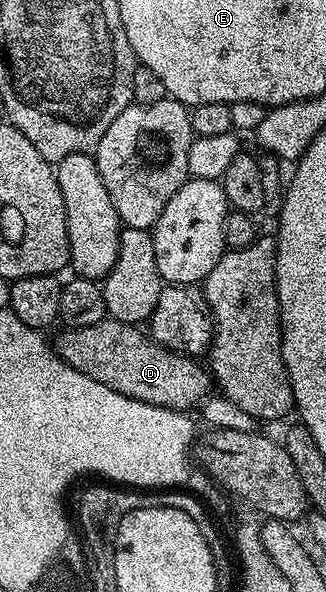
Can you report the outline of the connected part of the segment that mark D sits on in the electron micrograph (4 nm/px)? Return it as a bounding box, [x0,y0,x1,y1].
[54,318,209,409]

